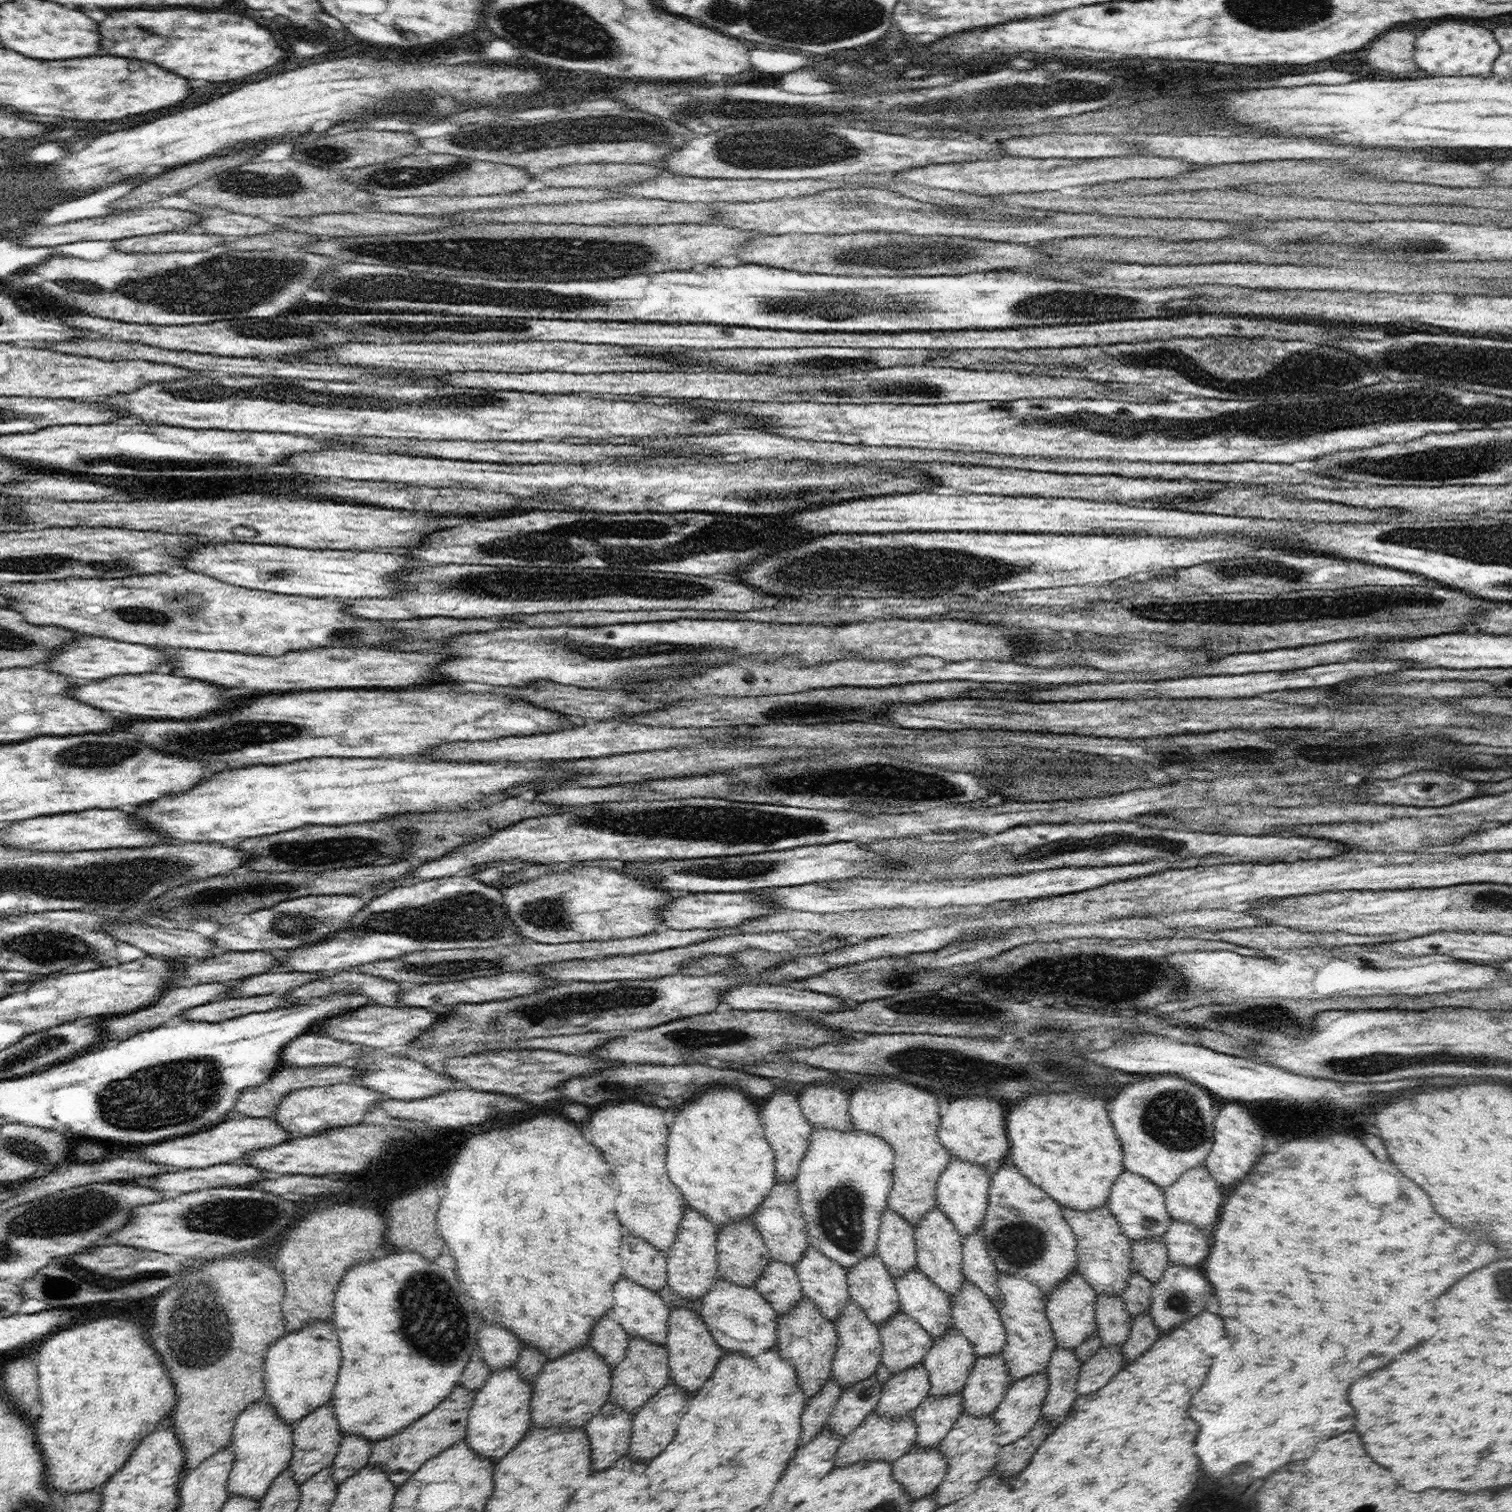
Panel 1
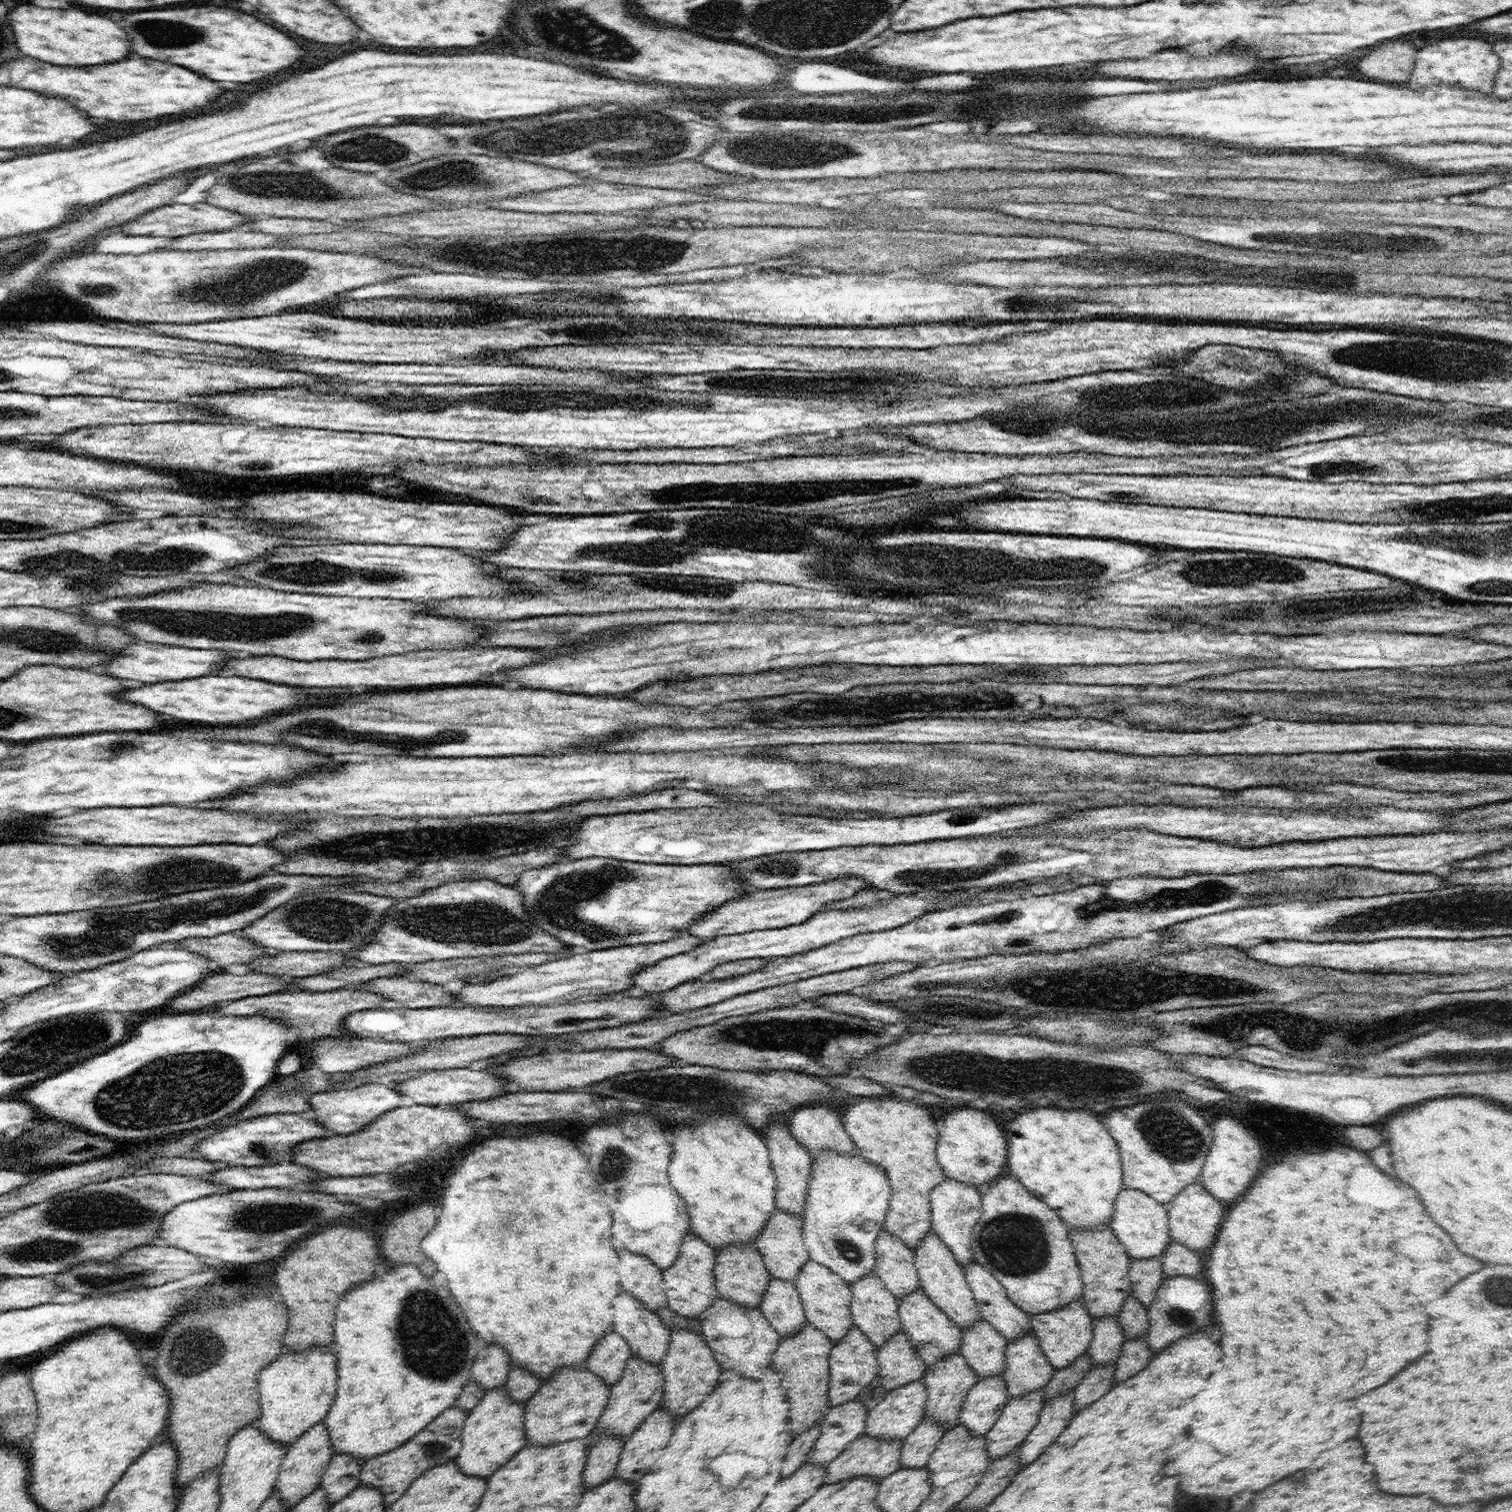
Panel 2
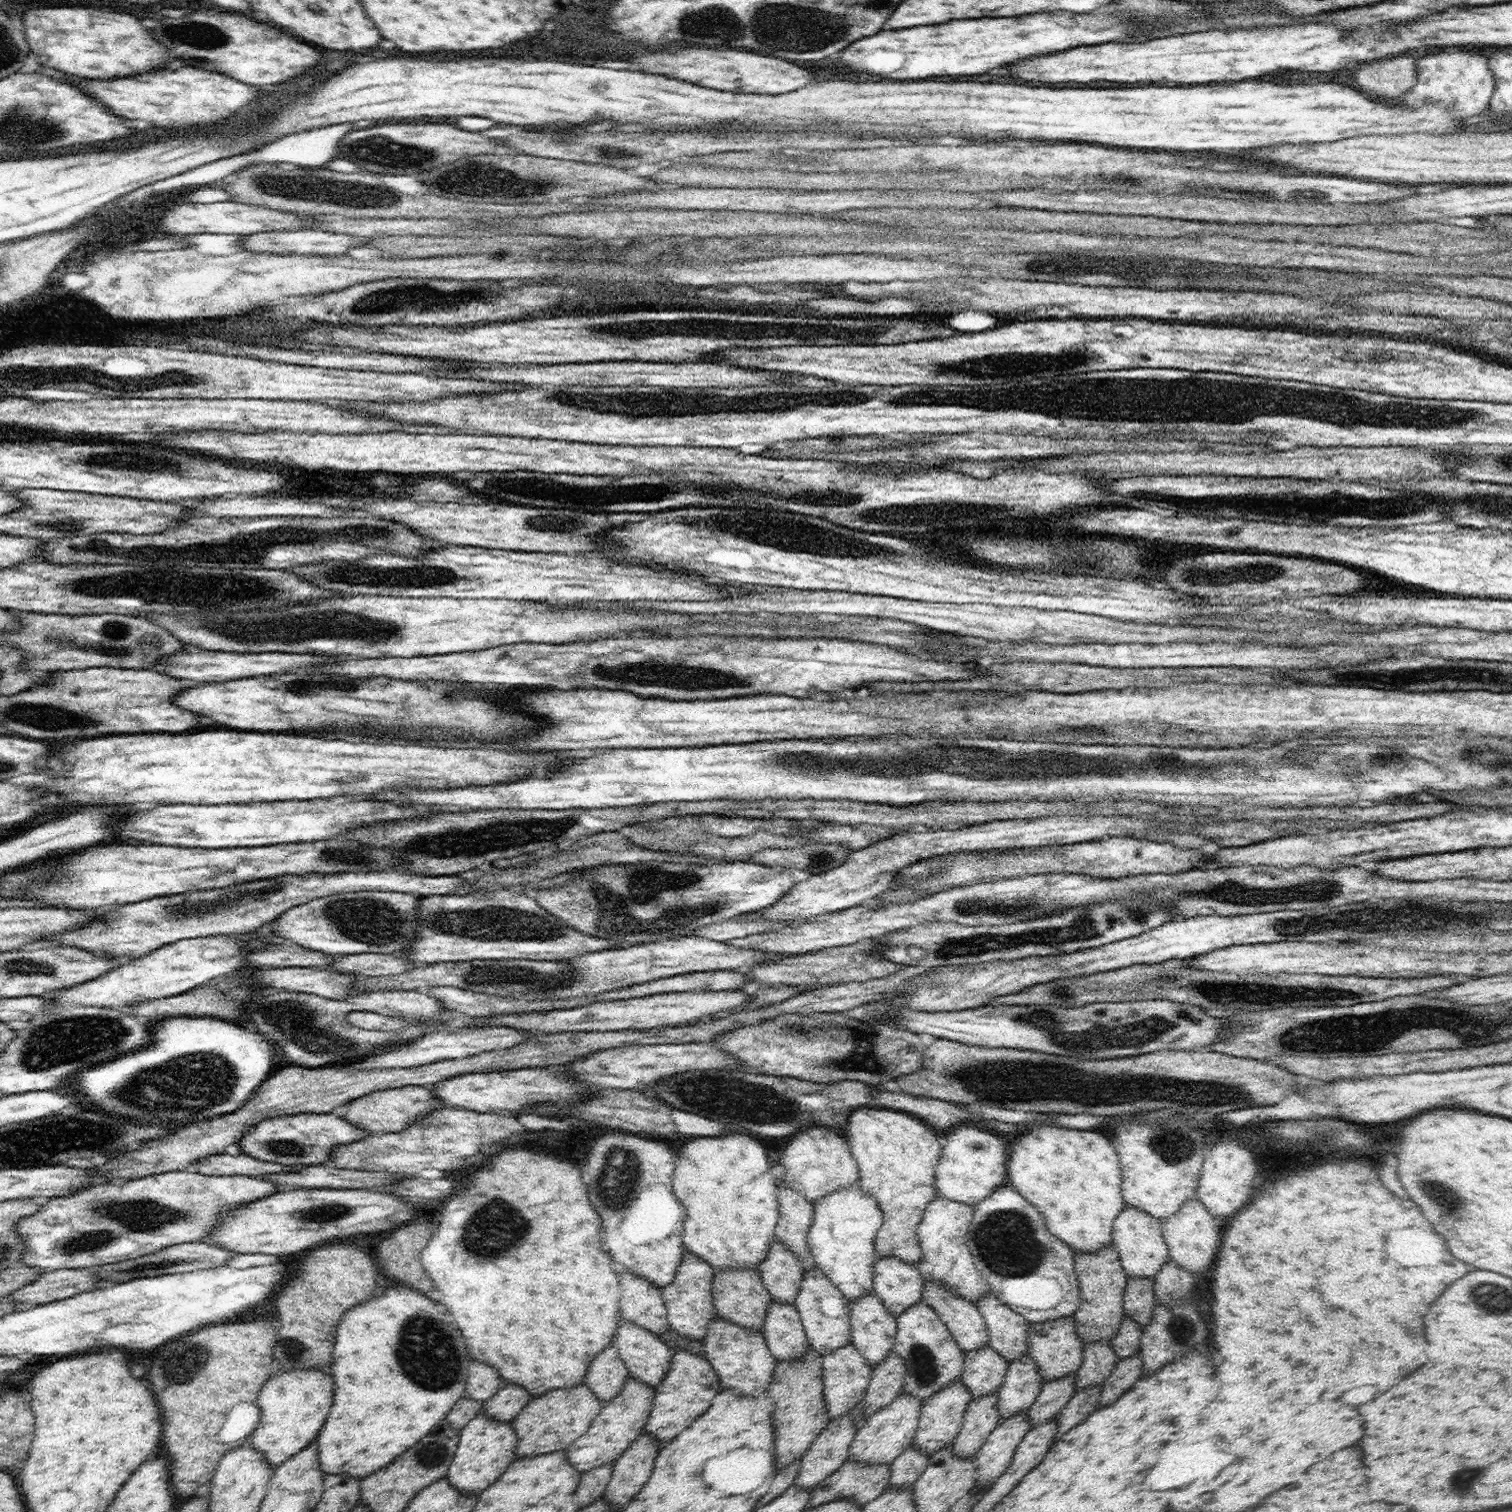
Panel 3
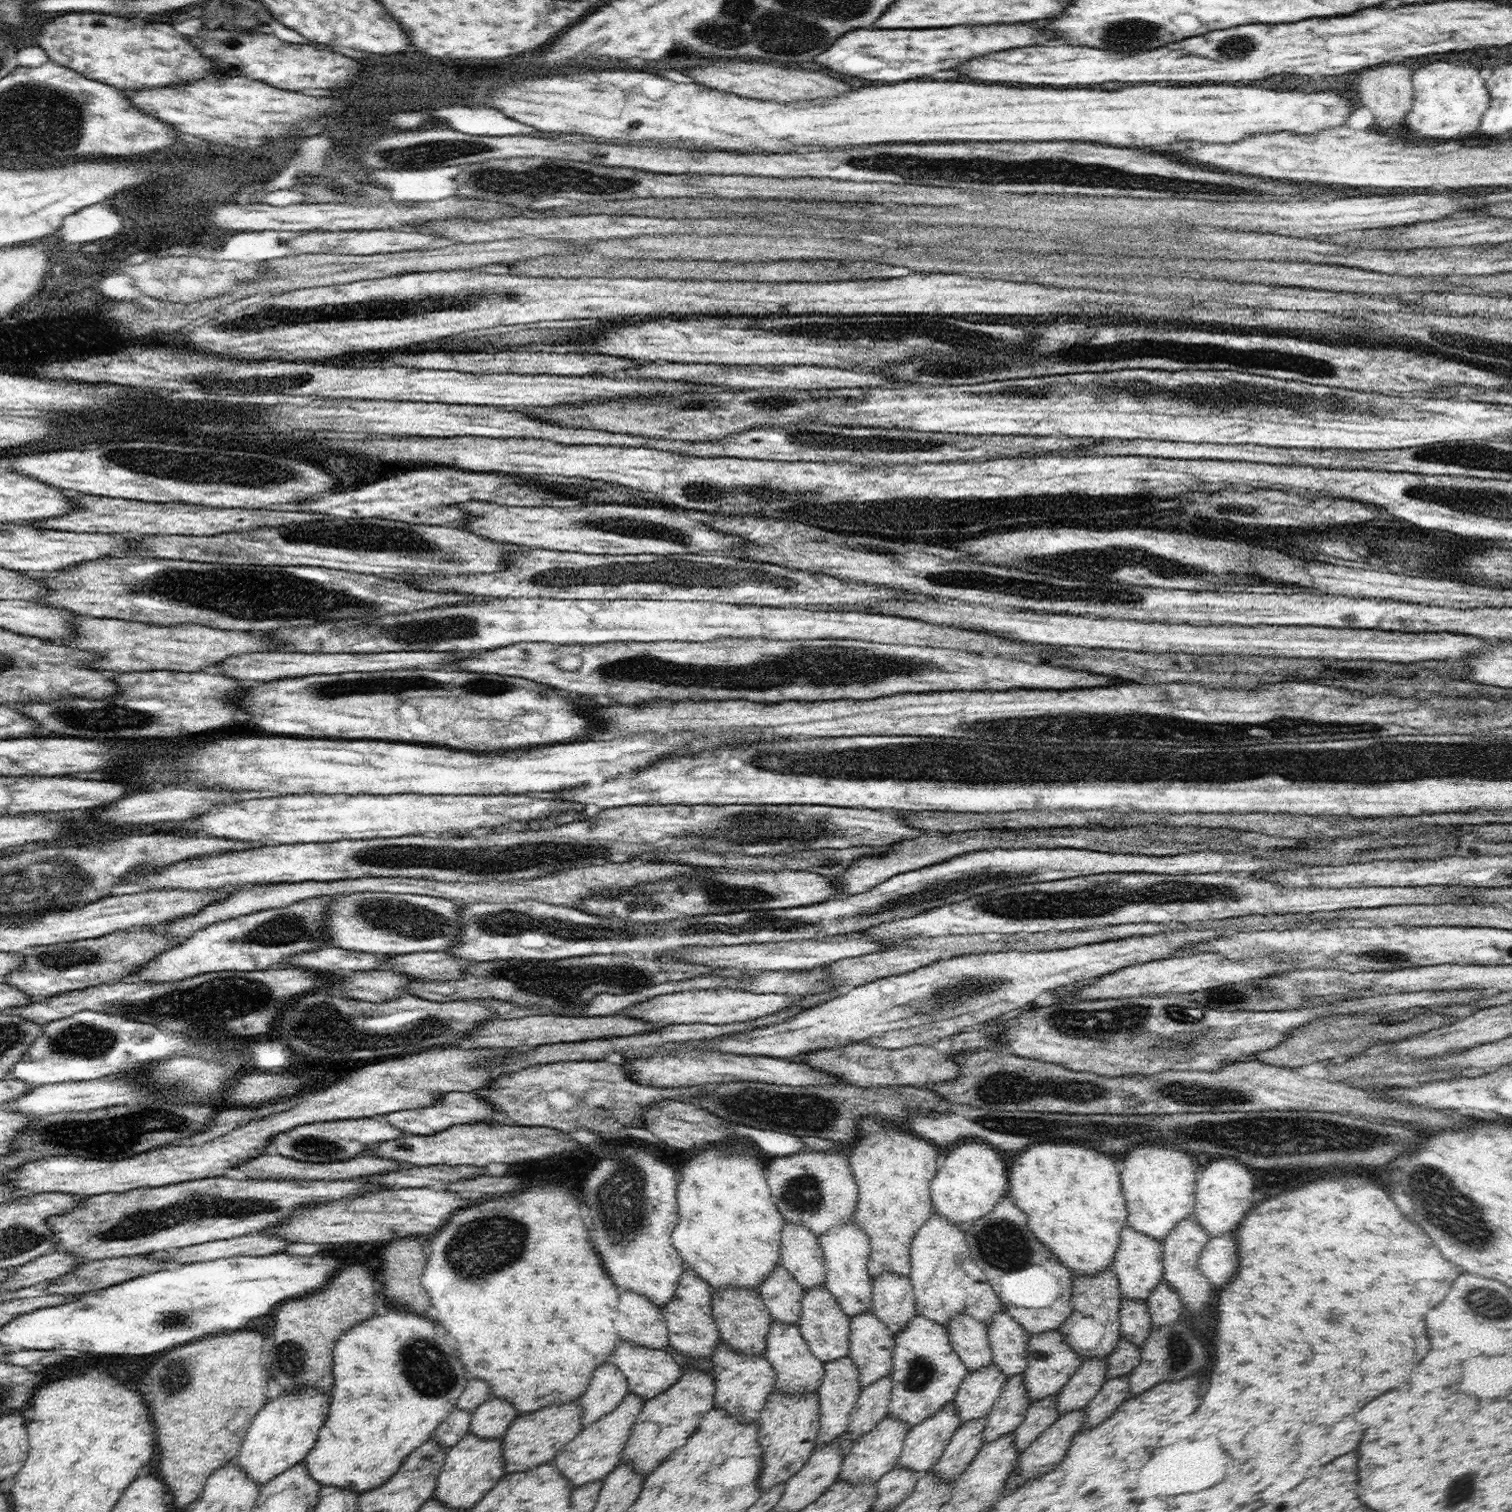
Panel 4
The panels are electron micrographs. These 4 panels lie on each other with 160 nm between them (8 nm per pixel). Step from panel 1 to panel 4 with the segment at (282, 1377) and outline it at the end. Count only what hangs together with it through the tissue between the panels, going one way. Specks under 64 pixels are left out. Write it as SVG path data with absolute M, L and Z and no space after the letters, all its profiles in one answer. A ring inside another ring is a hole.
M302 1388L298 1392L282 1393L267 1402L254 1417L240 1452L233 1462L260 1486L276 1478L282 1472L304 1462L306 1455L316 1444L318 1432L328 1416L330 1396L314 1388Z

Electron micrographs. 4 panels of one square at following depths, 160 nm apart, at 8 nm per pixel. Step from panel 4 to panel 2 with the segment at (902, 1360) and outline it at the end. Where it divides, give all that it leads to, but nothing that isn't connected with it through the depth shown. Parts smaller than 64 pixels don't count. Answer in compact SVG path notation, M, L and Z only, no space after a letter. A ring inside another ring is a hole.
M921 1288L910 1292L899 1301L899 1319L901 1320L901 1330L909 1334L909 1339L926 1369L943 1361L945 1356L955 1353L961 1347L963 1330L958 1328L956 1323L949 1319Z

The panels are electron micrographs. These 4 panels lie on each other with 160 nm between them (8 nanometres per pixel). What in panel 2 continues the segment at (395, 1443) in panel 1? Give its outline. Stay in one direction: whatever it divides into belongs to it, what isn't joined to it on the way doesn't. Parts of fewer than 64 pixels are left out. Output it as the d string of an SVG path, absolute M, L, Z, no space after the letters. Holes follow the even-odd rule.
M456 1404L448 1407L401 1447L366 1460L362 1465L362 1472L359 1478L361 1480L360 1484L378 1488L388 1508L408 1490L412 1482L423 1472L454 1460L463 1447L463 1426L468 1415L469 1412L467 1410Z

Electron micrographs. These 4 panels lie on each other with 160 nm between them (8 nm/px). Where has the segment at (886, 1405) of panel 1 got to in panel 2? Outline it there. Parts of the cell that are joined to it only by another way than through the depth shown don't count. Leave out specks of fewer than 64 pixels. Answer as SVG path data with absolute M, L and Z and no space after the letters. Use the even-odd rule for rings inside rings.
M922 1380L895 1388L869 1411L864 1433L875 1439L904 1440L925 1418L926 1405L927 1390Z

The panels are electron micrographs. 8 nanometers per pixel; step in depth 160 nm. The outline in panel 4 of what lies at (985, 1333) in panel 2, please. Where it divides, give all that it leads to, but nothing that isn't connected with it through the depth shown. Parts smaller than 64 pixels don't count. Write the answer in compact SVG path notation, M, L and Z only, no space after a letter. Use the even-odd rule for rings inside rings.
M994 1363L969 1372L953 1398L961 1425L986 1417L1005 1387L1007 1376Z

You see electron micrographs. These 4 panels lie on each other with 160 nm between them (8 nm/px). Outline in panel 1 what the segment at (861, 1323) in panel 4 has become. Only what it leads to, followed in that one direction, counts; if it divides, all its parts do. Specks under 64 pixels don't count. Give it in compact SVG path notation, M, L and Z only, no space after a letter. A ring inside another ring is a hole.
M878 1254L849 1268L847 1285L851 1300L865 1310L866 1316L876 1326L901 1310L895 1278Z

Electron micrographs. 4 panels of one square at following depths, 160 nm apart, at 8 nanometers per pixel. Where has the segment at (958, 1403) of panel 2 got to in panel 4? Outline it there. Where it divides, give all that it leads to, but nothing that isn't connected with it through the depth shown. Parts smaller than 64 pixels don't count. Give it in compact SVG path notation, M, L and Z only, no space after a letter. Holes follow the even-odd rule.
M953 1400L947 1402L930 1418L909 1429L896 1467L906 1467L921 1474L930 1471L960 1425Z

